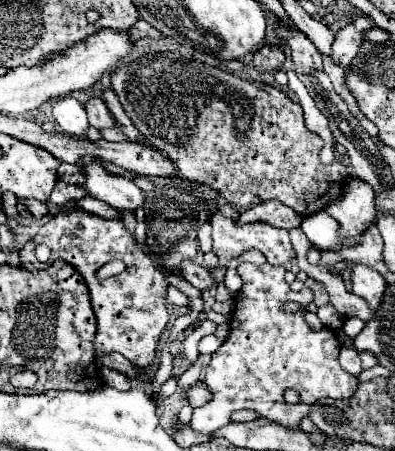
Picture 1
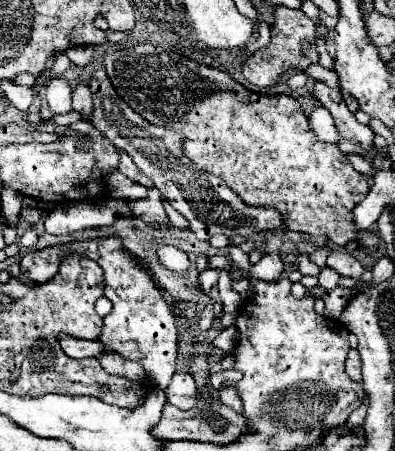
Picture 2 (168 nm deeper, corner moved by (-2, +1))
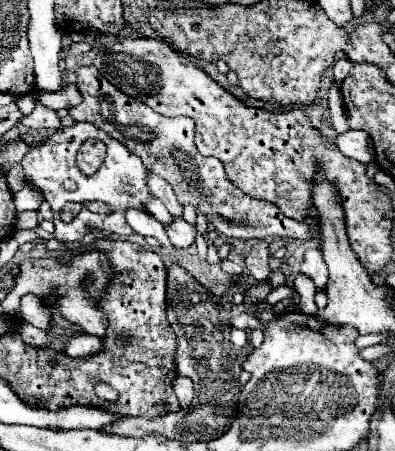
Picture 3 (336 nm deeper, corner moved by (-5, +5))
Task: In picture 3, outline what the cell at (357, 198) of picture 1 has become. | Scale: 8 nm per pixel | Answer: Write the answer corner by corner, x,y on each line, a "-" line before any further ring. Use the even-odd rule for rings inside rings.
311,248
305,252
303,264
301,264
301,274
309,276
313,280
313,284
317,286
317,290
325,290
327,286
327,264
323,262
323,256
317,248

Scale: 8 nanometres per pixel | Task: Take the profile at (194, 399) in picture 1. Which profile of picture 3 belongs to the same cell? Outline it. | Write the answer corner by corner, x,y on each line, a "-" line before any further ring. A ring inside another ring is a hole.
177,376
177,378
175,378
175,386
173,386
173,390
175,390
177,398
179,398
181,408
185,408
185,406
191,404
191,400
193,400
193,382
191,382
189,378
185,378
185,376

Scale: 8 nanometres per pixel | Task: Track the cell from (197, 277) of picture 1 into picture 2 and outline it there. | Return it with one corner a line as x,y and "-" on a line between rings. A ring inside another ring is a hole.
158,242
156,254
158,254
160,262
162,262
168,270
174,270
174,272
180,272
180,274
182,274
182,272
188,272
188,268
190,268
190,260
188,260
186,252
182,252
182,250
176,248
176,246

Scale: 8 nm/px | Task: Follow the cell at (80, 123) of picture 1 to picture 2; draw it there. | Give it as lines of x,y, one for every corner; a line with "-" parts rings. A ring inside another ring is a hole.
52,78
46,82
46,100
54,114
72,112
72,90
64,78

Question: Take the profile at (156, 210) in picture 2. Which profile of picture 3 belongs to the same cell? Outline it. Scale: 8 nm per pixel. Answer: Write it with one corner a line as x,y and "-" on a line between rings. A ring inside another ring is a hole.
173,218
173,224
165,228
167,230
167,236
169,240
177,246
177,248
187,248
195,242
195,236
197,236
197,230
195,226
187,224
183,218

